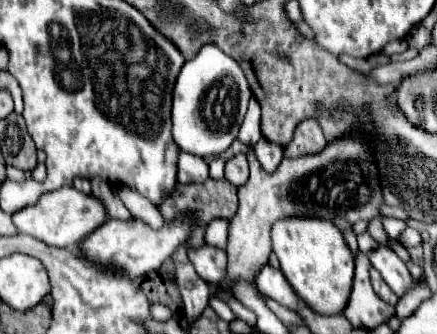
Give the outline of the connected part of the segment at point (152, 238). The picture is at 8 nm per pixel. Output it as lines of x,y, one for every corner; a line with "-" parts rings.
140,218
132,220
108,220
98,230
94,230
88,238
82,242
84,254
94,260
98,266
106,268
106,264
116,264
118,268
124,268
126,278
134,280
150,270
158,270
164,260
168,260
178,246
186,246
186,236
190,236
190,220
174,218
172,222
164,222
160,230
150,228

